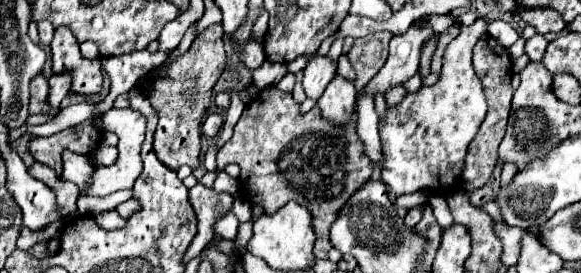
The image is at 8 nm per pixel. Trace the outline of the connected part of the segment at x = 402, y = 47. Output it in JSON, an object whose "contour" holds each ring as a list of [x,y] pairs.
{"contour":[[[415,24],[405,34],[393,36],[389,42],[389,58],[385,66],[379,70],[379,74],[367,84],[365,92],[387,92],[387,88],[409,80],[419,70],[421,50],[433,34],[435,32],[431,28]]]}

